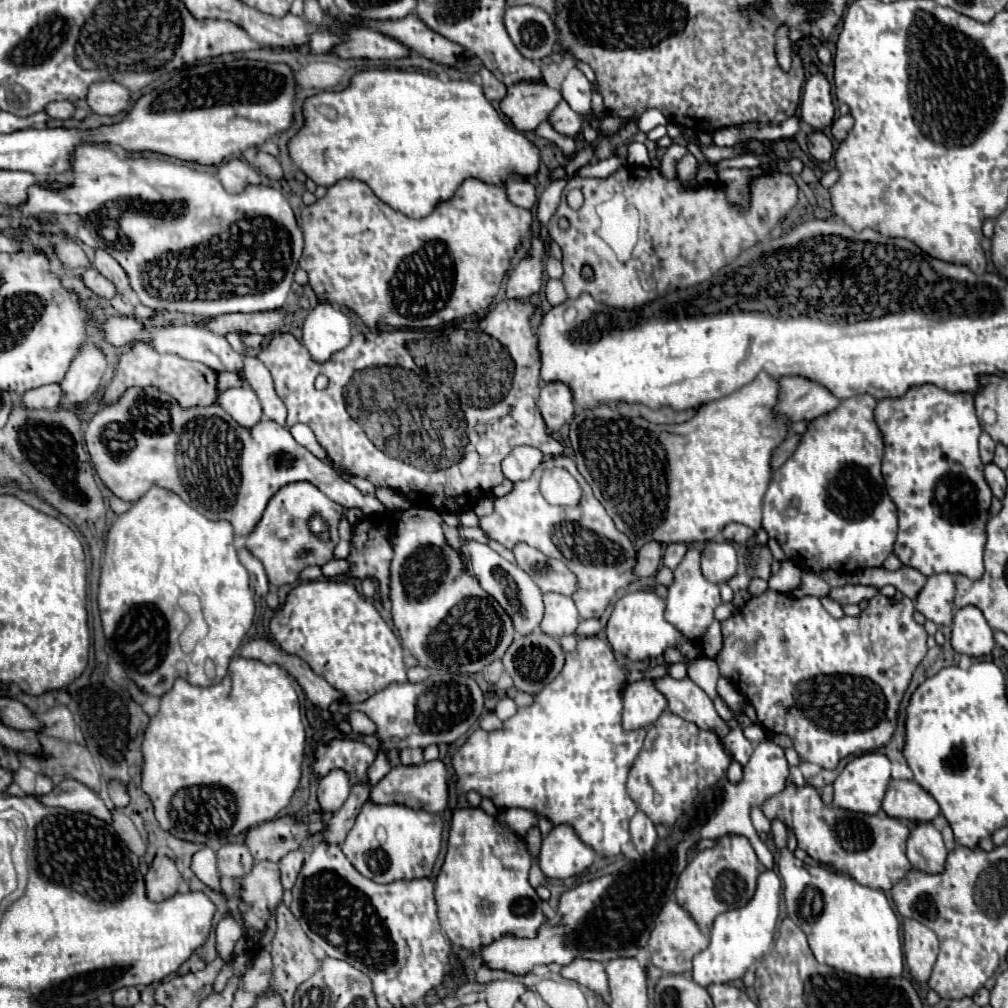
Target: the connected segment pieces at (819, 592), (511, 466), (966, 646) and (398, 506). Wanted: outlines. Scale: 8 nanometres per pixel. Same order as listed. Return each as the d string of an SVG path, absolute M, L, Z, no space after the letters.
M806 572L802 576L802 586L798 590L794 590L794 596L806 596L806 594L810 594L810 596L818 596L820 598L820 596L824 596L828 592L830 592L828 582L824 582L820 576L816 576L812 572Z
M520 446L514 448L502 462L502 474L510 482L528 480L536 466L542 464L542 452L538 448Z
M964 606L954 614L952 648L968 656L988 656L994 648L994 632L976 606Z
M376 488L376 498L384 504L384 508L388 512L404 512L404 510L412 508L412 504L402 494L398 494L390 488Z

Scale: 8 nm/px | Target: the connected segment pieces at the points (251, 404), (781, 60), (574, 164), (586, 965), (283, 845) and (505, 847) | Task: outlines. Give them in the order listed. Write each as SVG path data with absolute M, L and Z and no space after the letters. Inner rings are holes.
M246 384L218 394L218 404L244 428L252 428L262 418L260 400L256 392Z
M780 26L776 30L776 60L778 60L778 66L788 72L790 66L792 66L792 40L790 40L790 30L788 26Z
M584 146L584 148L568 162L568 168L566 168L568 176L574 176L574 172L576 172L580 166L584 166L584 164L588 164L588 162L592 160L592 156L594 156L594 150L592 150L590 146Z
M576 958L560 972L564 978L574 980L586 988L590 988L596 994L608 994L608 978L604 972L604 966L596 960L582 960Z
M312 814L304 824L298 824L294 816L278 818L268 824L260 824L246 832L246 846L250 848L256 860L278 862L290 850L302 846L304 836L312 832L322 832L324 820L322 814Z
M480 808L456 810L448 852L436 878L438 920L454 946L480 950L502 936L534 938L544 924L542 900L528 882L532 860L524 840Z

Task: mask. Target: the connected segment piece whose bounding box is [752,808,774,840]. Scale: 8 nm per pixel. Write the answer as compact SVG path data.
M752 808L752 824L754 824L754 828L756 828L758 832L766 832L766 834L768 834L768 840L774 838L772 826L770 826L768 818L760 812L760 808Z

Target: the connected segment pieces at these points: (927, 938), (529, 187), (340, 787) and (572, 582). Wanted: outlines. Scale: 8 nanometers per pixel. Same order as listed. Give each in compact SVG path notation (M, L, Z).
M904 920L904 956L910 968L910 974L918 982L926 982L930 978L932 966L938 954L938 938L936 934L918 920Z
M512 178L506 182L506 194L508 194L508 200L514 204L514 206L520 206L520 208L532 208L536 204L536 190L534 190L534 184L526 178Z
M340 770L330 772L328 776L320 780L316 794L318 794L318 804L320 804L322 814L334 814L350 794L346 774Z
M518 544L512 548L516 562L532 580L536 580L538 588L542 592L556 592L564 596L572 596L578 590L578 578L576 574L562 564L560 560L546 558L542 552L536 548L530 548L528 544Z

